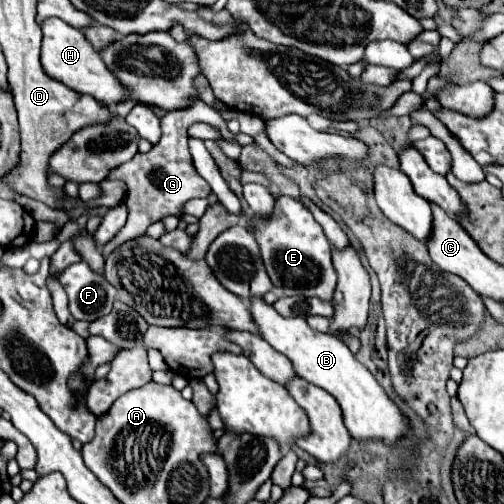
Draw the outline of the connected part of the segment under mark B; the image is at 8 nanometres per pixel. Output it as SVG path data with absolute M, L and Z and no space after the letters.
M251 297L250 315L258 327L258 333L264 341L268 341L278 353L286 355L296 371L296 375L304 377L316 387L328 391L340 405L344 425L354 439L382 439L392 445L408 431L408 421L400 415L398 407L388 399L384 389L378 385L374 375L356 361L344 341L332 337L330 333L320 333L310 329L305 317L281 316L262 297Z

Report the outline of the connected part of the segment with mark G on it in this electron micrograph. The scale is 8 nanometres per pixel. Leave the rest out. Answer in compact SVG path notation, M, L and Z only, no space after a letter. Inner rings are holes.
M204 101L196 103L196 107L188 107L188 111L166 113L162 117L162 139L160 139L160 143L156 147L152 147L148 153L138 153L132 161L120 165L116 171L112 171L112 177L108 177L108 179L120 179L128 185L126 205L130 209L130 215L128 215L126 227L122 227L118 231L118 235L102 247L104 255L110 255L114 251L114 247L118 247L120 243L124 243L128 239L136 239L136 235L142 235L146 231L146 227L154 221L160 221L168 215L182 217L182 209L184 209L186 201L190 201L194 197L208 197L212 193L210 185L196 173L196 169L192 165L190 151L188 151L186 129L196 121L204 121L204 123L212 125L220 131L225 141L235 143L236 135L228 131L227 122L220 117L218 111L208 107Z

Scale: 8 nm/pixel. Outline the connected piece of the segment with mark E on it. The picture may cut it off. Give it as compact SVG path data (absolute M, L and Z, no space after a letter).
M276 195L270 219L252 221L250 233L254 235L260 247L260 255L266 265L268 277L278 289L286 287L286 295L320 297L320 299L330 299L332 303L338 279L336 269L332 265L332 249L322 227L316 223L312 213L300 199L288 195Z

